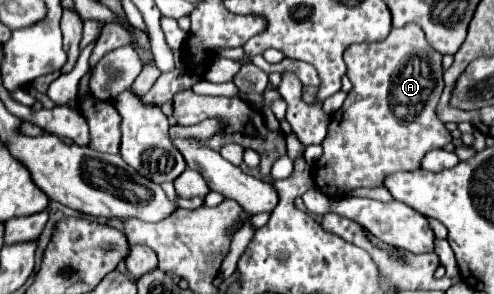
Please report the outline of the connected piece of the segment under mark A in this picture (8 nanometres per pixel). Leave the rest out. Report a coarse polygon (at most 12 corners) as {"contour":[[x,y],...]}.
{"contour":[[417,24],[345,52],[353,84],[313,164],[325,196],[451,144]]}

